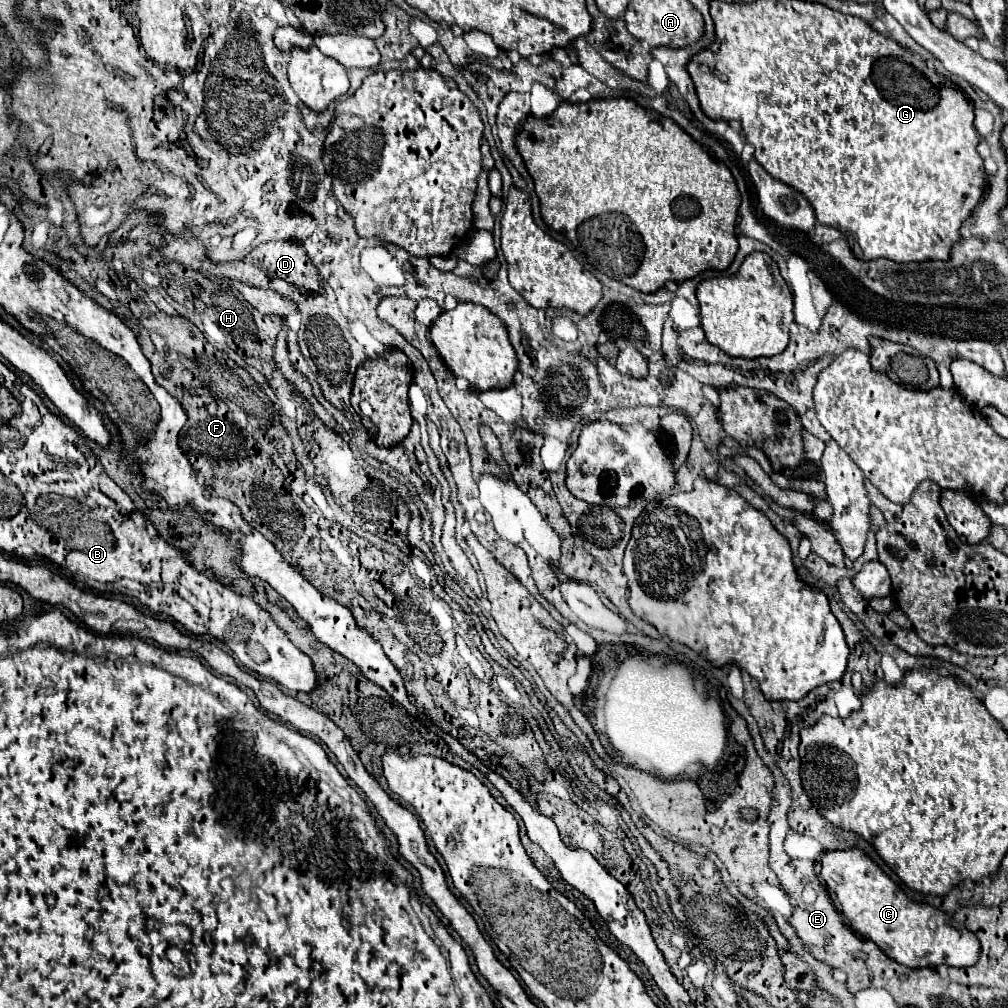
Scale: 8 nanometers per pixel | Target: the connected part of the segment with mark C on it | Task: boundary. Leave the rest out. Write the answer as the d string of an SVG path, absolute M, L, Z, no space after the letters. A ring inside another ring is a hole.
M850 848L850 850L832 850L824 854L824 862L822 862L822 870L820 876L822 880L826 880L828 890L834 890L838 902L840 902L840 910L846 916L846 920L850 920L850 928L854 932L858 932L864 938L874 940L888 958L896 960L898 964L904 964L908 968L936 968L940 964L946 966L972 966L978 960L980 954L980 944L978 938L974 936L974 932L956 926L940 908L934 908L930 904L920 904L912 898L906 898L906 894L880 870L880 866L870 860L870 856L866 856L862 850ZM930 918L936 918L936 926L932 928L928 924Z

